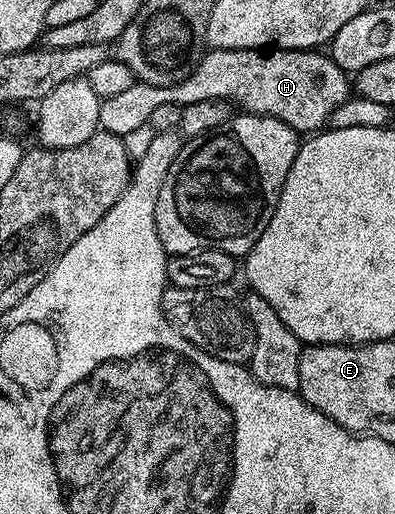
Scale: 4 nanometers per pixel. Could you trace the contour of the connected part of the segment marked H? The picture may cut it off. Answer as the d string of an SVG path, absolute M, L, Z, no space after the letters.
M210 49L198 68L175 85L135 83L112 99L101 99L98 127L101 132L123 138L128 131L150 123L152 111L165 105L185 106L200 100L229 101L247 113L275 117L299 135L313 135L351 96L352 81L325 52L313 49Z

